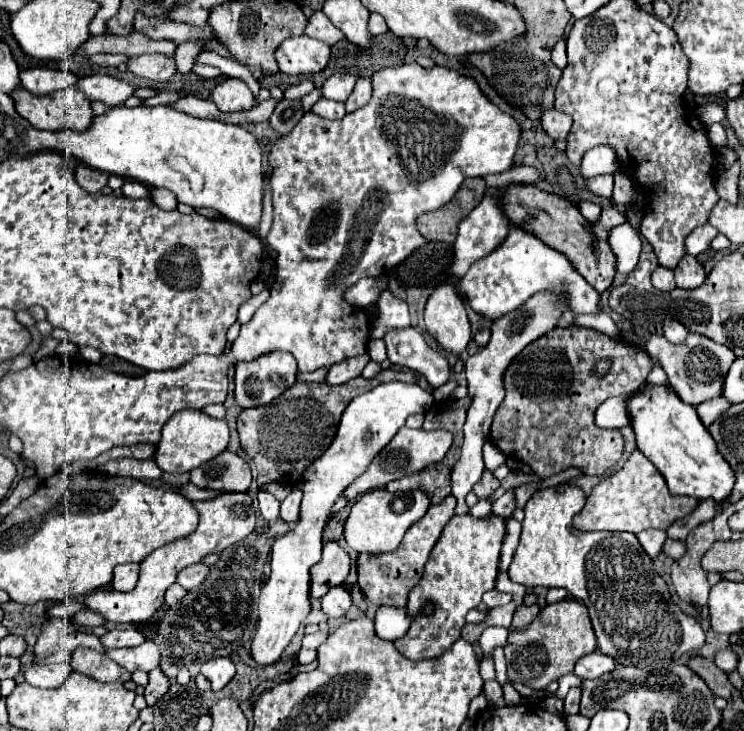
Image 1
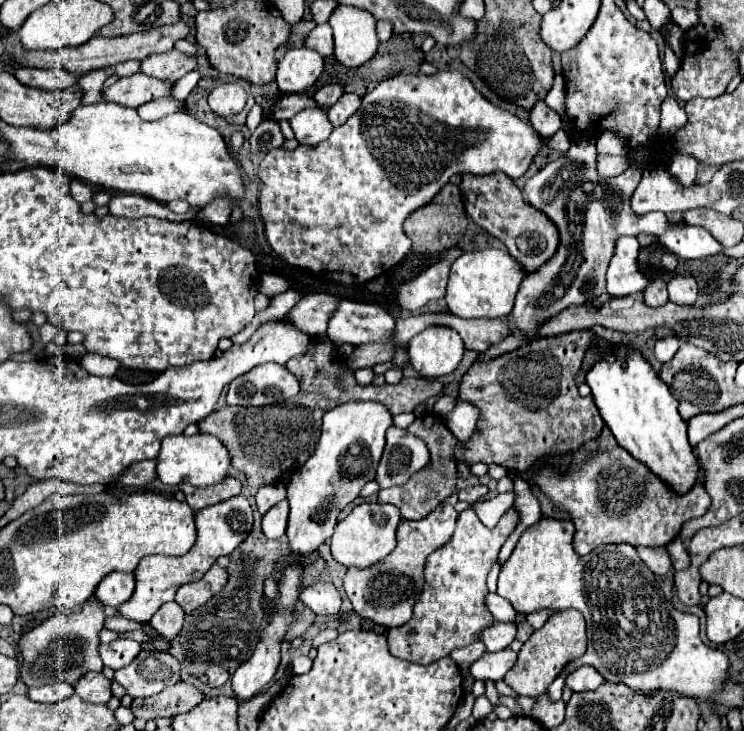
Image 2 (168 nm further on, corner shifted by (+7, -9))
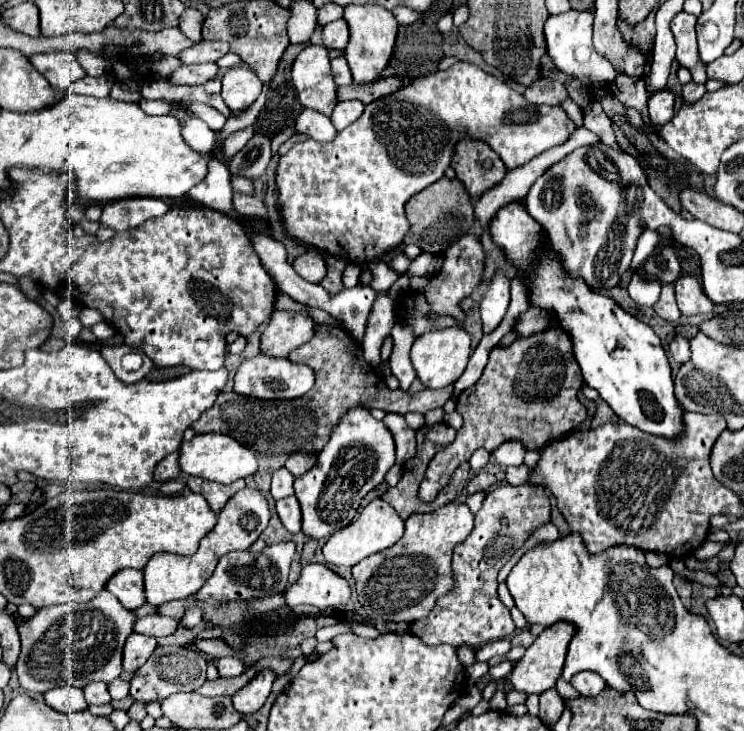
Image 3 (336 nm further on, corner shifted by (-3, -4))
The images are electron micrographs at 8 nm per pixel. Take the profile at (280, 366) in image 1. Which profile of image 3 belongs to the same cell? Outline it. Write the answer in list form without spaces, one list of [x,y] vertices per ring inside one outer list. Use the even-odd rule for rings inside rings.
[[[256,356],[252,360],[244,360],[234,376],[234,392],[244,396],[254,396],[262,400],[290,400],[300,398],[314,386],[314,372],[304,364],[294,364],[288,358],[274,356]]]

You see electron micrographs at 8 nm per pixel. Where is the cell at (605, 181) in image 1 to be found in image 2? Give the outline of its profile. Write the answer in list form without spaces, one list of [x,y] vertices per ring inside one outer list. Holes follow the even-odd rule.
[[[598,155],[598,161],[596,161],[596,169],[598,169],[598,175],[602,179],[610,179],[614,175],[620,175],[630,163],[628,163],[628,157],[614,157],[614,155]]]

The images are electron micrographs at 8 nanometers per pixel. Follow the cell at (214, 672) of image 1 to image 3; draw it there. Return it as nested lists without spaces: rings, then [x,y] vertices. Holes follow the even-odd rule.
[[[220,658],[216,662],[218,674],[222,678],[232,678],[232,676],[240,676],[244,672],[244,664],[238,658]]]

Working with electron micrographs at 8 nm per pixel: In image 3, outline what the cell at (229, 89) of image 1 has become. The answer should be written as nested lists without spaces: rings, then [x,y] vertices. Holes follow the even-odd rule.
[[[232,68],[222,76],[222,98],[232,112],[248,108],[262,90],[260,78],[250,68]]]

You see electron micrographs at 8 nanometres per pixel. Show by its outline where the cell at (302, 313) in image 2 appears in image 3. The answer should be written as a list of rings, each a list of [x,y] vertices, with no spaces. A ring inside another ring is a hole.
[[[274,312],[270,324],[260,336],[260,352],[268,356],[288,356],[290,350],[296,350],[314,336],[316,324],[308,314],[294,312]]]

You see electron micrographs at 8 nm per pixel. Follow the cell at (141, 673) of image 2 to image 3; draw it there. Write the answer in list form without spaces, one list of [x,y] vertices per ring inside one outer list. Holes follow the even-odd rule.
[[[158,646],[152,658],[134,674],[130,682],[130,696],[140,702],[160,702],[176,692],[194,692],[206,682],[206,660],[196,648],[184,646]]]

